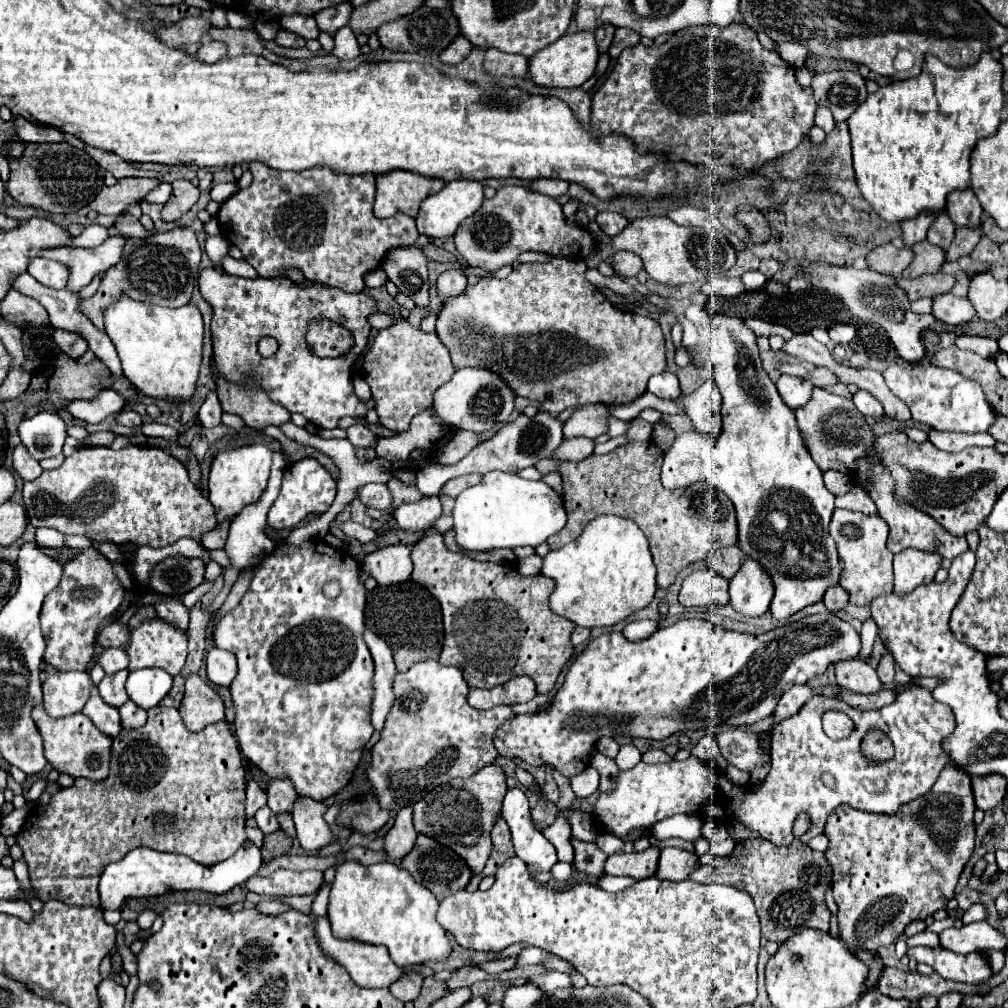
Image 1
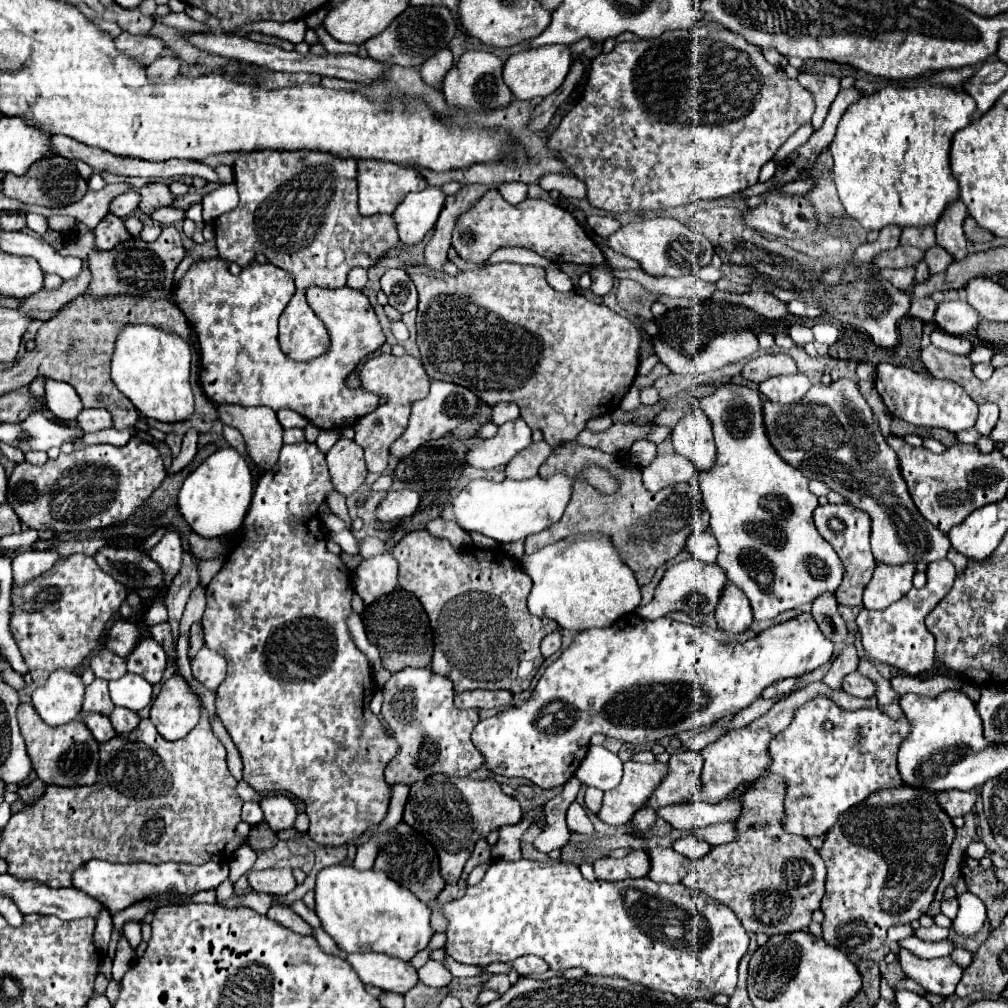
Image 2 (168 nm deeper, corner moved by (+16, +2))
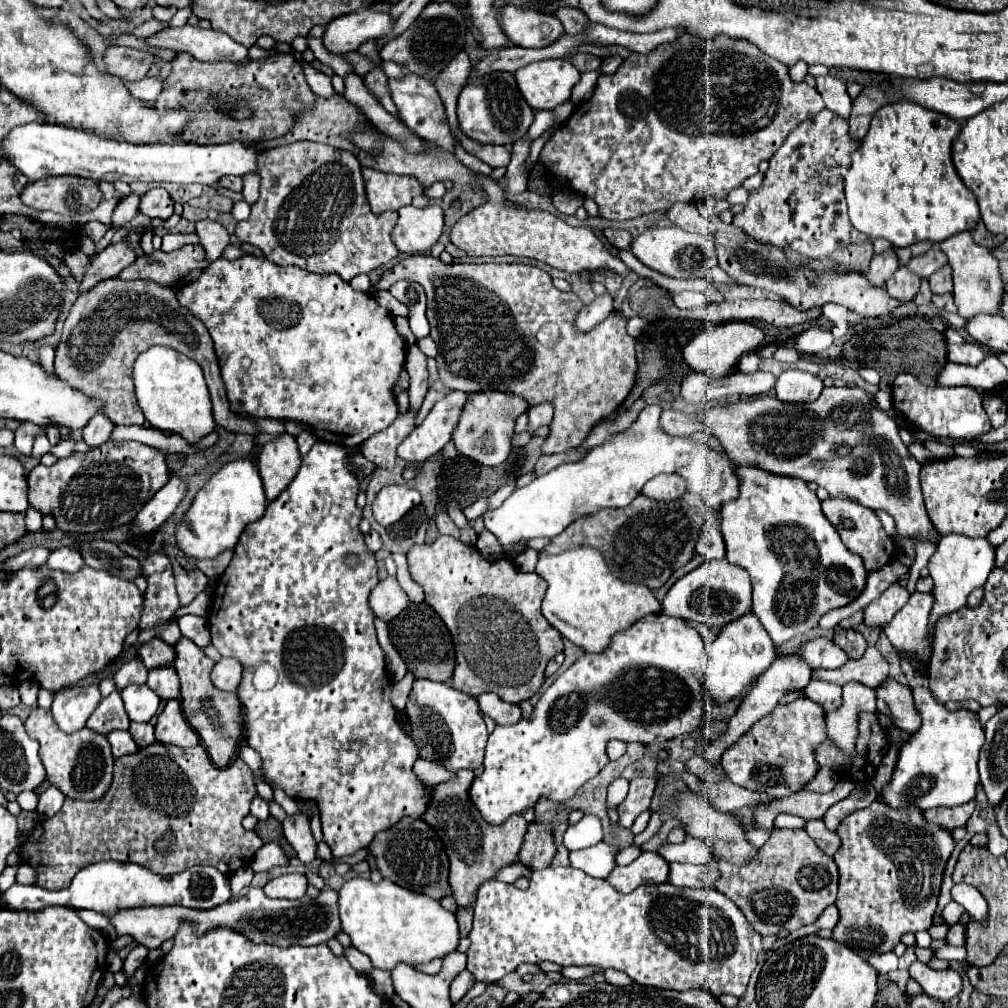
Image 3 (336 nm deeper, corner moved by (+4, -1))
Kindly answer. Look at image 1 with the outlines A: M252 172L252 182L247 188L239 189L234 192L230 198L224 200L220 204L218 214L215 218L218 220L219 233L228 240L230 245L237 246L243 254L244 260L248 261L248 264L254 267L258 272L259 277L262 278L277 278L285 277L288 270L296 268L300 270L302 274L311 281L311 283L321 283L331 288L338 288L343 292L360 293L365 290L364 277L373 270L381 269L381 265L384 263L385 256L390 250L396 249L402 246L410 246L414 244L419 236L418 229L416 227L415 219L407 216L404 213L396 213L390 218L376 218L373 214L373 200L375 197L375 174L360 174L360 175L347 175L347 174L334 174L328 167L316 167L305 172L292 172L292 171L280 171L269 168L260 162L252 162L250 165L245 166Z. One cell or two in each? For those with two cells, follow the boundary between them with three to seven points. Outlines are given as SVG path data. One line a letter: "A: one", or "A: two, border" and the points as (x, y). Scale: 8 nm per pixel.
A: one

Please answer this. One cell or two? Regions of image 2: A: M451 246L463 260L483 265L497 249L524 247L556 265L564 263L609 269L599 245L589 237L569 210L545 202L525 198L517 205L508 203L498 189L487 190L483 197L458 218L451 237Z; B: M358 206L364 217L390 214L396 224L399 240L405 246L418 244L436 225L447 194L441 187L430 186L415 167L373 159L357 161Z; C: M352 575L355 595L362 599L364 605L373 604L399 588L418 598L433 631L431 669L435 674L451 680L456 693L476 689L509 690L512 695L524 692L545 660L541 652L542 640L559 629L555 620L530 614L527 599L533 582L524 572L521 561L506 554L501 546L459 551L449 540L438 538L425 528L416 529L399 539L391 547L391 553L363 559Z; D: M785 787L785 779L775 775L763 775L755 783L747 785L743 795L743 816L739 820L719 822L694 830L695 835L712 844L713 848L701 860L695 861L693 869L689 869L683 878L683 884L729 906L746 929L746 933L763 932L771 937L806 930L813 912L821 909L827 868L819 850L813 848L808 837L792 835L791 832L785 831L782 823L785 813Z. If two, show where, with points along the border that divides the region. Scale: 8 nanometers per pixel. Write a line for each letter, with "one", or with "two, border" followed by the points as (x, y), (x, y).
A: one
B: two, border (428, 186), (419, 191), (411, 191), (391, 212), (391, 215)
C: two, border (391, 553), (397, 561), (396, 576), (400, 587)
D: two, border (735, 821), (736, 837), (726, 843), (713, 846)

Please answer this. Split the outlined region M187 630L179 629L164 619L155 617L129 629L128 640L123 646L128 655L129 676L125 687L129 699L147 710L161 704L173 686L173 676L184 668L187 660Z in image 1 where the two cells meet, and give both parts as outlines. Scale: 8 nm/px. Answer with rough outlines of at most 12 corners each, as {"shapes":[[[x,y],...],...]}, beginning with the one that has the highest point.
{"shapes":[[[159,617],[129,629],[123,646],[133,671],[177,676],[187,630]],[[155,667],[129,671],[129,699],[147,711],[161,704],[172,675]]]}

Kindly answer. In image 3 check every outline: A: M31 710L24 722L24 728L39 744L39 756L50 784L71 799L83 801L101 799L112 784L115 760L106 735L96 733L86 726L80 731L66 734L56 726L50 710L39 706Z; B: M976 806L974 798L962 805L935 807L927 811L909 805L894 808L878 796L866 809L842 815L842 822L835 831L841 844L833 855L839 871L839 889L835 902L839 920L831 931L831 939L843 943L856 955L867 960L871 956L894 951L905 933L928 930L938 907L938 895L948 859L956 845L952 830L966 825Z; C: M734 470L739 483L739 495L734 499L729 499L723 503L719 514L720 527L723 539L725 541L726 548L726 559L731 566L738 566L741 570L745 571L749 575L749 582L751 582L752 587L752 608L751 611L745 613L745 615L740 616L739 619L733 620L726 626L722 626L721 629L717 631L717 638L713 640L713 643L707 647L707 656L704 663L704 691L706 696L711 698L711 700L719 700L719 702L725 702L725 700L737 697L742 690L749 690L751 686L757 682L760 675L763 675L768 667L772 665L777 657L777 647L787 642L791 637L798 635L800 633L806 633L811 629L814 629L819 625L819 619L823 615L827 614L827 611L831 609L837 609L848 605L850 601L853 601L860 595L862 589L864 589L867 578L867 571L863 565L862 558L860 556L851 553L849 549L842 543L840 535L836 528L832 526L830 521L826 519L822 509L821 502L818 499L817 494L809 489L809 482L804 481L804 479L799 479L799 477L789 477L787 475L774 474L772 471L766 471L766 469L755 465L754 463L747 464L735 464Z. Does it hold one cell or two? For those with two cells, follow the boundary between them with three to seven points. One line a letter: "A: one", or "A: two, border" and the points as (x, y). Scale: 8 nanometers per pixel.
A: one
B: two, border (925, 811), (923, 814), (928, 819), (951, 830)
C: two, border (751, 611), (759, 619), (766, 634), (777, 646)

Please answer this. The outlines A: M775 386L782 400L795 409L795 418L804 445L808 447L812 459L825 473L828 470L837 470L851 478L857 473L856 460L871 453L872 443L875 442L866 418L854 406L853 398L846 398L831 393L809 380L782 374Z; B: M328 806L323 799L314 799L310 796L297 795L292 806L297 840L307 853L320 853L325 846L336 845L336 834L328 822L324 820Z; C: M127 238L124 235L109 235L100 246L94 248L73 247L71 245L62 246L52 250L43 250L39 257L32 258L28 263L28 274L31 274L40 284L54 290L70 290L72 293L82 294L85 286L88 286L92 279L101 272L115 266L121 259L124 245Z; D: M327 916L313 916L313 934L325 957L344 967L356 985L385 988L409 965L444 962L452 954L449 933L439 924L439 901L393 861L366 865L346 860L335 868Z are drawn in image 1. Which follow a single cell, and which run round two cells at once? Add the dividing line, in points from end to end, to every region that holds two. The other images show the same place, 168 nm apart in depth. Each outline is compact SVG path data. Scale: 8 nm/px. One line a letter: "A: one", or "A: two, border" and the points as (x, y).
A: two, border (813, 385), (807, 402), (794, 408)
B: one
C: two, border (39, 257), (43, 256), (59, 260), (68, 268), (67, 286)
D: two, border (327, 916), (331, 933), (335, 937), (382, 944), (388, 950), (391, 959), (403, 968)

